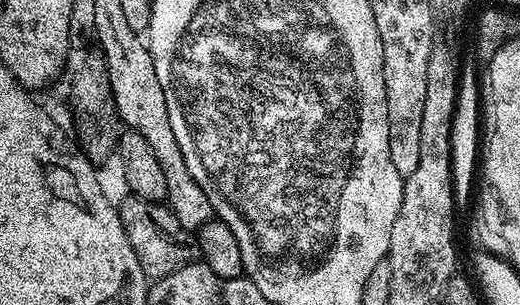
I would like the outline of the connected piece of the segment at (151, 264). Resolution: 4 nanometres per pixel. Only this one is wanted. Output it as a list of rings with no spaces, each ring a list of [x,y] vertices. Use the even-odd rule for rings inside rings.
[[[128,194],[126,198],[118,200],[117,203],[121,225],[125,229],[125,237],[129,237],[129,245],[133,245],[133,253],[137,253],[137,261],[141,261],[141,269],[148,280],[164,279],[178,267],[183,267],[196,258],[196,236],[187,231],[181,221],[177,221],[170,207],[163,203],[150,203],[132,194]]]

